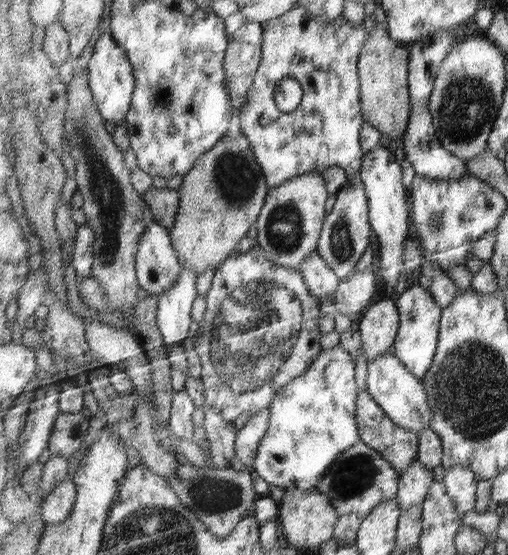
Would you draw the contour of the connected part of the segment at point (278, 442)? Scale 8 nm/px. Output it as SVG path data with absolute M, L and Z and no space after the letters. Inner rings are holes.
M339 344L322 350L307 373L286 385L271 403L270 428L259 444L253 472L285 491L318 487L336 459L361 440L356 374L355 360Z

